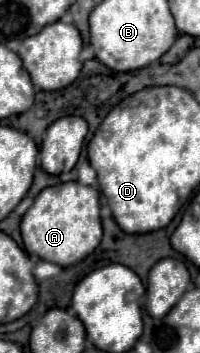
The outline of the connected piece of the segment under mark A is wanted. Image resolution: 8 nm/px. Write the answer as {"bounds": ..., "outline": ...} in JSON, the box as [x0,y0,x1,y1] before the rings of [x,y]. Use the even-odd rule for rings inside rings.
{"bounds":[21,181,103,267],"outline":[[[79,181],[45,187],[35,197],[35,203],[29,207],[29,211],[23,215],[21,235],[27,253],[49,263],[69,267],[85,259],[89,253],[95,251],[103,235],[99,217],[99,191]]]}

